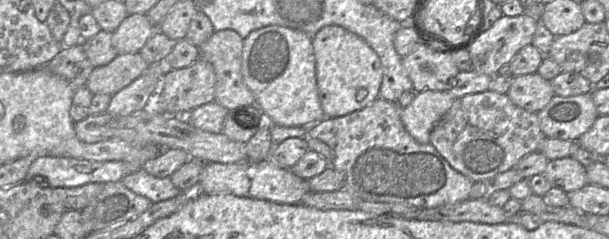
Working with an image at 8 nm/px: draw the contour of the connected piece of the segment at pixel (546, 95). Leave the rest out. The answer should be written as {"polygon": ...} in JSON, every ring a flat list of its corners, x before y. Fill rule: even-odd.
{"polygon":[[536,72,513,76,507,96,516,106,531,113,538,113,550,102,555,93,551,81]]}

